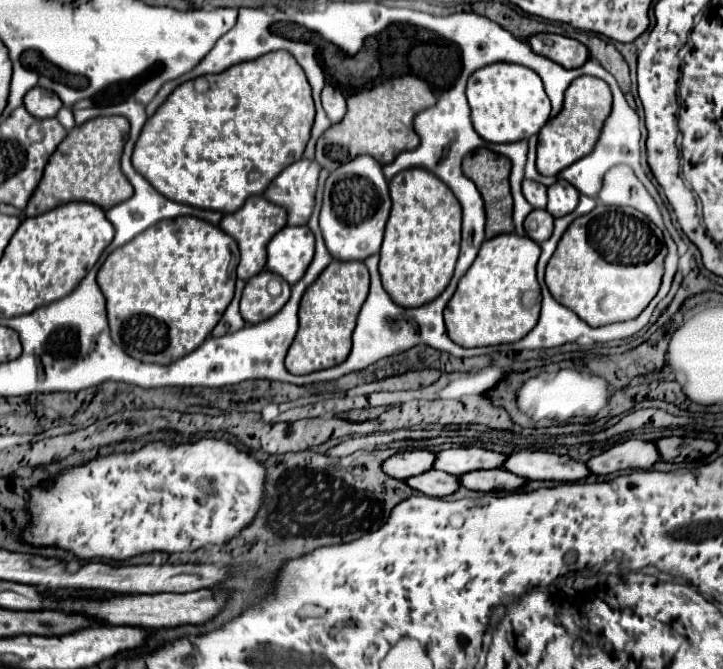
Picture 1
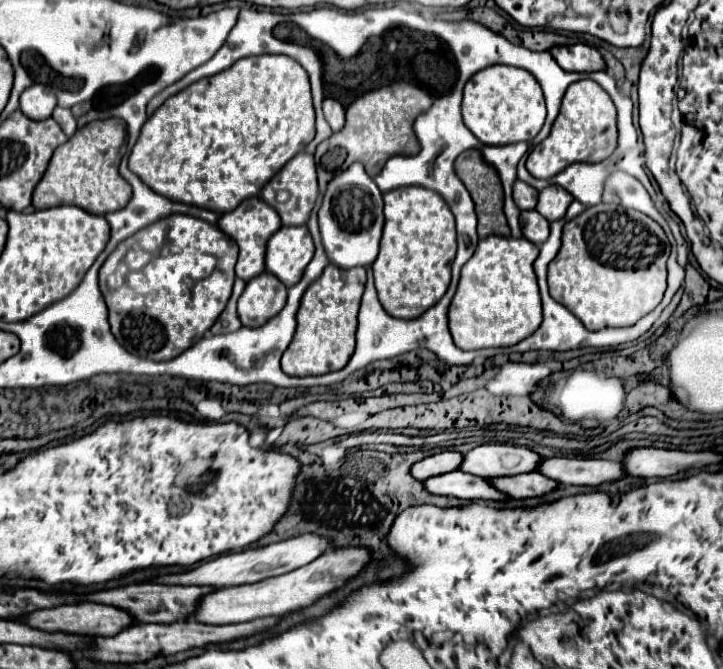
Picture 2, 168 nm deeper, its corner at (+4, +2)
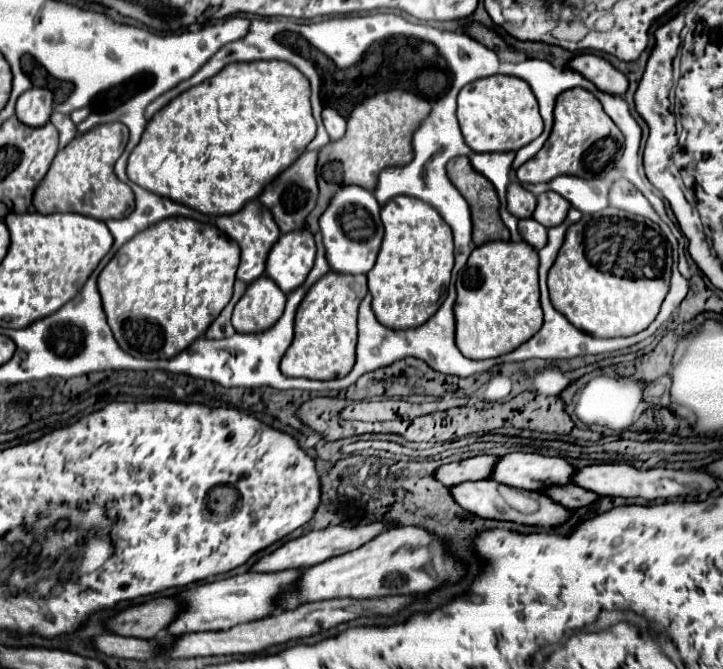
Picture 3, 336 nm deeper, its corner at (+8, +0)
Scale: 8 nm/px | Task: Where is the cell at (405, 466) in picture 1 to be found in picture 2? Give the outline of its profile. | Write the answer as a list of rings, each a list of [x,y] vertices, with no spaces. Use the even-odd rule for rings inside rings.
[[[443,451],[443,453],[437,453],[437,455],[429,455],[423,461],[413,463],[411,475],[417,481],[425,481],[427,477],[455,471],[457,465],[459,465],[459,457],[463,457],[463,455],[455,453],[455,451]]]

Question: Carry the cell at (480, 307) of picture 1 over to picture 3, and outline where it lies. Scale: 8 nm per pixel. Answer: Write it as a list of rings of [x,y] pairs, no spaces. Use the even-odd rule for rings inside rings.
[[[489,241],[475,247],[463,271],[457,275],[457,347],[467,359],[493,359],[511,353],[529,341],[543,325],[539,305],[539,257],[527,243]]]

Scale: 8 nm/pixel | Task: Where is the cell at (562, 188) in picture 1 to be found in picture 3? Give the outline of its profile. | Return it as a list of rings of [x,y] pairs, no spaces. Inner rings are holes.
[[[547,191],[537,197],[537,209],[535,209],[533,219],[539,221],[543,227],[551,229],[551,227],[563,223],[569,209],[571,209],[571,205],[567,203],[567,199],[563,199],[561,195],[555,195],[553,191]]]

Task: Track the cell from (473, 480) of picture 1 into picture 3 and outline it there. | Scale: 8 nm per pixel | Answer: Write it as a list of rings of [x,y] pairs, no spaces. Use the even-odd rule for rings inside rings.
[[[571,485],[571,487],[551,487],[551,489],[543,491],[543,493],[551,495],[557,503],[563,503],[565,507],[571,507],[571,509],[587,507],[587,505],[601,499],[601,495],[597,495],[593,491],[587,491],[587,489],[579,487],[579,485],[577,487],[575,485]]]

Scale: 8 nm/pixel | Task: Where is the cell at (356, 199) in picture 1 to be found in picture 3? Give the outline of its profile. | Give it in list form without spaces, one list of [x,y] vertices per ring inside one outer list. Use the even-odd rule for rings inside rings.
[[[347,185],[339,193],[335,193],[331,205],[319,219],[323,245],[325,245],[325,257],[335,273],[347,273],[347,275],[359,275],[373,269],[381,239],[383,239],[383,225],[379,217],[379,203],[373,197],[371,191]]]

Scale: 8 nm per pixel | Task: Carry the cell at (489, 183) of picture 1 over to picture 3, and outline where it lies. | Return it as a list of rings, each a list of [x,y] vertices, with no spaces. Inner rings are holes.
[[[457,157],[447,163],[447,175],[451,183],[459,189],[459,193],[465,197],[471,209],[471,221],[473,221],[473,243],[483,245],[485,241],[509,241],[509,231],[503,225],[499,217],[499,199],[495,193],[495,187],[491,185],[489,179],[485,179],[481,173],[477,173],[467,157]]]

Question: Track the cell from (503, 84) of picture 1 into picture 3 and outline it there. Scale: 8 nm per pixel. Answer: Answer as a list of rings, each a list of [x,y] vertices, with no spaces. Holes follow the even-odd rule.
[[[509,75],[483,77],[465,85],[457,99],[457,119],[465,143],[475,153],[517,151],[531,143],[531,139],[537,139],[543,131],[543,119],[531,87]]]

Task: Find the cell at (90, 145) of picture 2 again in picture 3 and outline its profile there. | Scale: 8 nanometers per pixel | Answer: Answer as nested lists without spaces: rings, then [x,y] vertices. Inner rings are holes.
[[[105,123],[91,131],[77,135],[65,149],[61,149],[45,179],[39,183],[33,205],[39,213],[81,213],[99,221],[123,219],[135,207],[135,195],[129,185],[121,183],[115,173],[115,161],[121,157],[123,145],[123,125]]]

